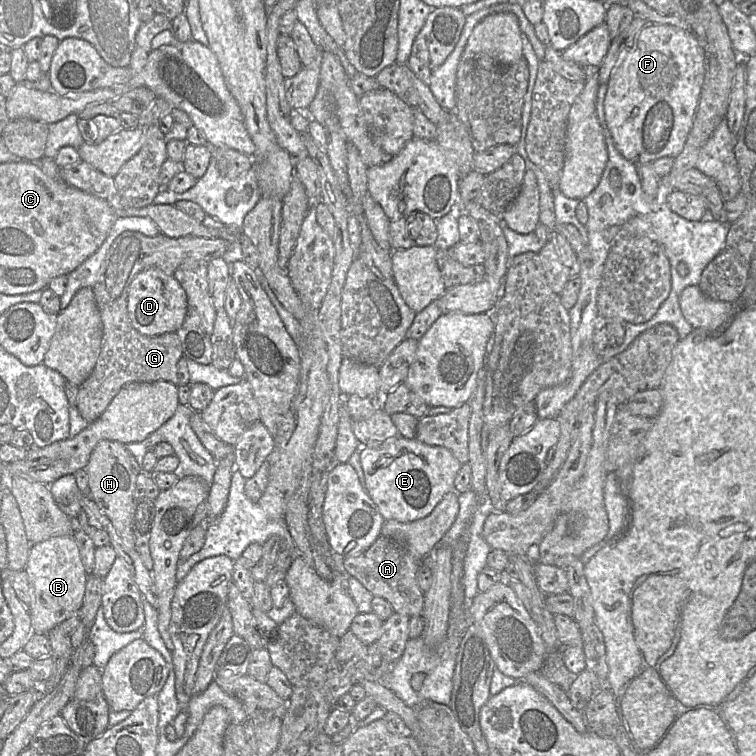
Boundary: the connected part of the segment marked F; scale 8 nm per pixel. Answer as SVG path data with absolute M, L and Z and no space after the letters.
M645 25L607 83L605 121L620 154L635 165L678 156L693 124L704 76L704 50L691 30Z

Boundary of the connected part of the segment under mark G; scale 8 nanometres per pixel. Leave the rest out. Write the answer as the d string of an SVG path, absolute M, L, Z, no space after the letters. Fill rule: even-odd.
M125 231L115 239L93 287L103 325L101 352L92 373L78 387L76 407L88 423L98 419L120 389L129 383L163 380L181 386L177 363L184 355L177 333L144 336L131 324L127 301L129 287L135 276L148 268L158 268L167 275L173 275L184 262L208 263L214 258L222 257L230 245L231 242L224 239L193 236L170 238L163 233L148 237L134 231Z

